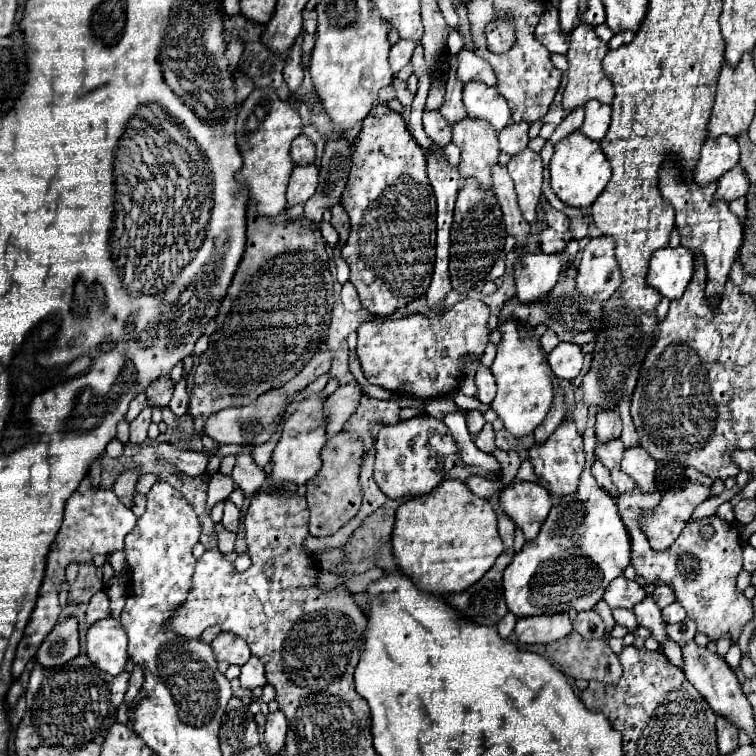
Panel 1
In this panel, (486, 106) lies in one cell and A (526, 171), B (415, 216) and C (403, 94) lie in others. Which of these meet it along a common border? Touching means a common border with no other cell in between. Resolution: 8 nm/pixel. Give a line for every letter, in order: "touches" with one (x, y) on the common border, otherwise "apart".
A: apart
B: apart
C: apart

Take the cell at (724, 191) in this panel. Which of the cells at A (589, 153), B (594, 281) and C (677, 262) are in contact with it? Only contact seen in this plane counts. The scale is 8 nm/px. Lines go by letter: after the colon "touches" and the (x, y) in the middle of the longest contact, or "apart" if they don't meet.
A: apart
B: apart
C: apart

